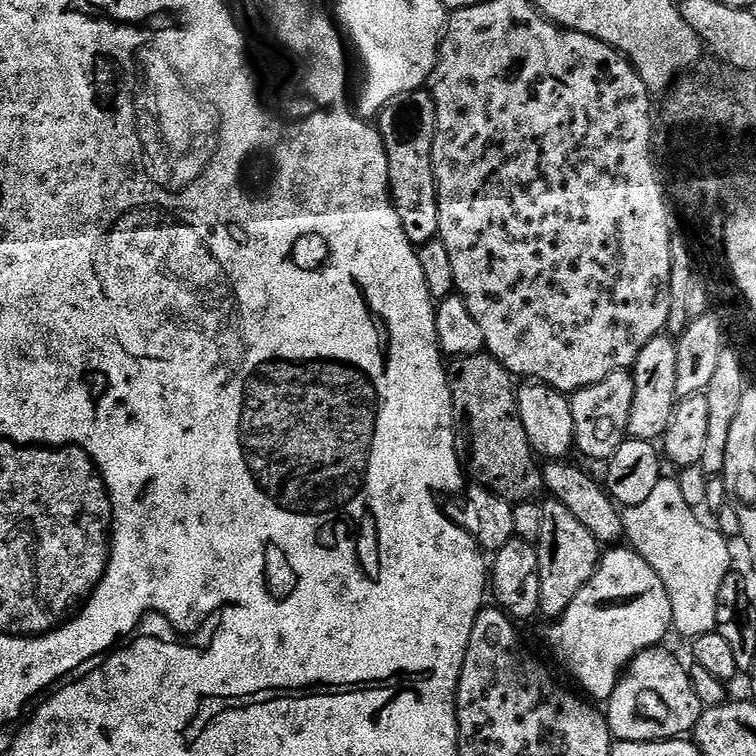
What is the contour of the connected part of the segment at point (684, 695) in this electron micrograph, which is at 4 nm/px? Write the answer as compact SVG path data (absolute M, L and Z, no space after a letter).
M657 646L654 648L647 648L642 650L632 661L629 662L628 667L624 669L620 680L616 684L614 694L606 701L606 715L608 717L608 729L612 732L616 740L629 740L630 742L644 742L645 740L674 740L677 738L684 738L695 729L697 722L700 720L701 714L704 713L705 706L699 700L698 694L695 693L692 685L692 677L687 667L683 668L680 665L680 660L672 652L667 652L667 647Z

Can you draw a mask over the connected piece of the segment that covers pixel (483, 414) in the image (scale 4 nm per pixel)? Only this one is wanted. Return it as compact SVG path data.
M487 354L453 359L447 365L447 370L453 409L468 419L468 432L472 435L475 483L489 488L504 500L535 501L536 495L545 491L544 474L518 412L518 384L512 373Z

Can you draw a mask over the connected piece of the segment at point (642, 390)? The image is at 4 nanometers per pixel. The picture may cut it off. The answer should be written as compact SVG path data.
M661 334L646 342L642 354L638 354L631 369L634 378L634 406L630 408L628 436L634 440L659 441L670 426L672 415L678 403L678 350L676 340Z

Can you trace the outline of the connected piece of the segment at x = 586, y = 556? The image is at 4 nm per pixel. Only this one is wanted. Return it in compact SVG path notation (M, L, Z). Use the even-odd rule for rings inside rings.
M551 498L545 501L542 504L542 534L535 543L538 570L542 578L539 615L549 616L549 621L555 622L596 573L596 567L600 565L602 546L596 541L594 534L590 534L590 530L586 530L586 526L582 526L582 522L578 522L578 518L570 514L570 510L566 510L566 506Z

